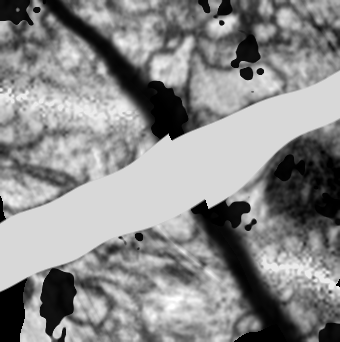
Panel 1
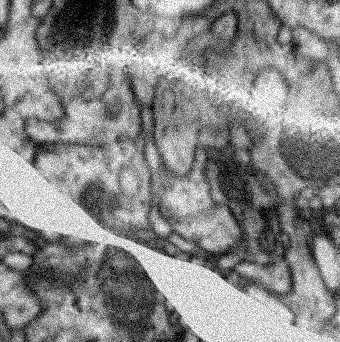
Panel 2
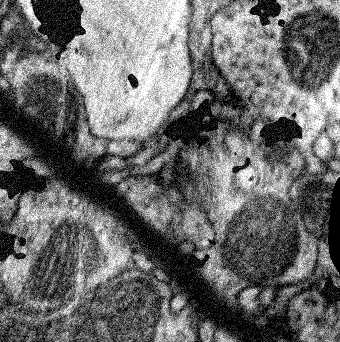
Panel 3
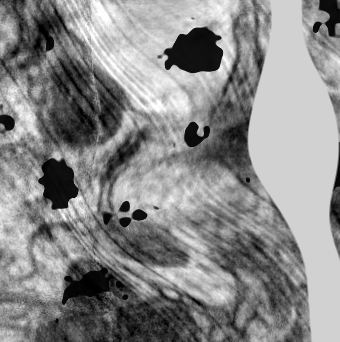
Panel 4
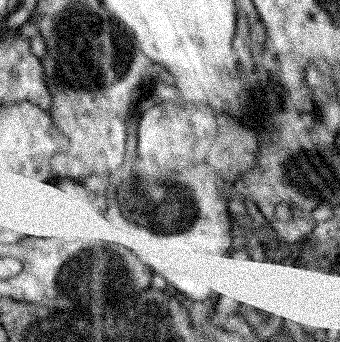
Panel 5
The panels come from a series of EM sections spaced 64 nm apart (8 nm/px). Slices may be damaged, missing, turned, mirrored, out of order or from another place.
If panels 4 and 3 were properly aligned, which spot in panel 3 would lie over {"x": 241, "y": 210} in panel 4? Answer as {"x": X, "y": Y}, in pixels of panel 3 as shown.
{"x": 196, "y": 248}

